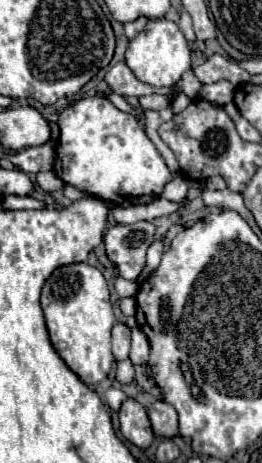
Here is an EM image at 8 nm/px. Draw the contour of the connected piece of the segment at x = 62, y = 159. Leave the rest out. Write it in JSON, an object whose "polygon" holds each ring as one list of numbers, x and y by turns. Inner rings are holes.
{"polygon":[[81,98,75,104,67,106,59,114,59,128,61,136,57,142,57,162,53,170,65,184,85,190,97,198,107,198,117,206,131,206,149,204,153,198,161,194,163,186,173,178,139,120,133,114,115,108,107,98]]}

